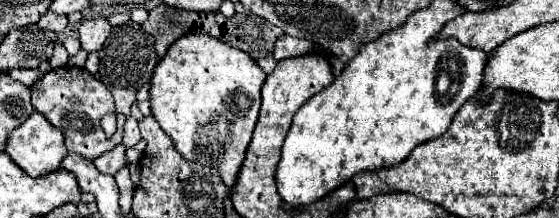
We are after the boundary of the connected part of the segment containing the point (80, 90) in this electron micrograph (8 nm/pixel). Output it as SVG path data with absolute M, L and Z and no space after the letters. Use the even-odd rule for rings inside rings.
M80 67L52 69L32 85L32 105L56 129L62 131L64 145L68 147L70 153L80 153L86 155L88 159L96 159L102 153L116 147L118 143L122 143L122 129L124 129L126 115L116 113L110 91L104 87L104 83L96 81L86 69ZM106 113L116 113L118 117L118 129L112 137L108 137L100 127L100 119Z

